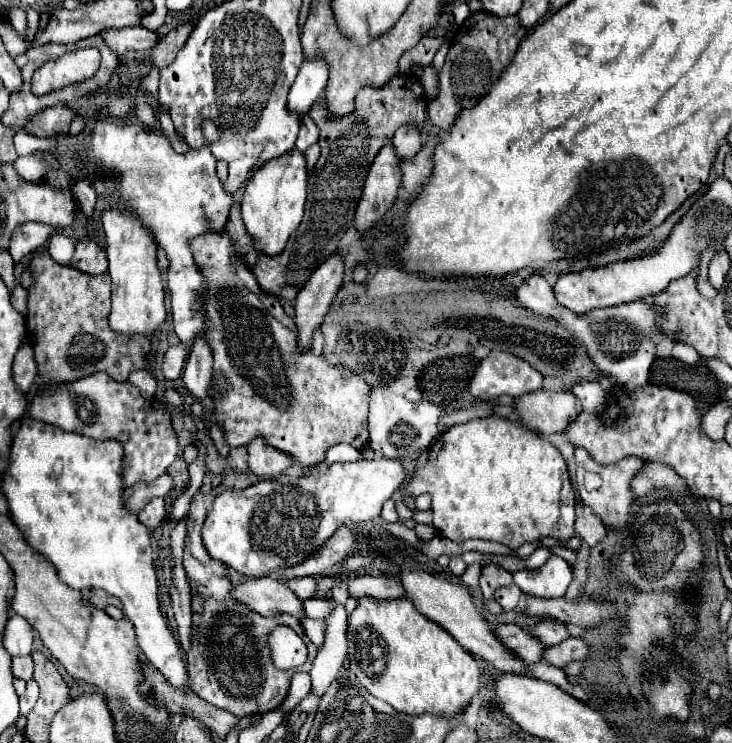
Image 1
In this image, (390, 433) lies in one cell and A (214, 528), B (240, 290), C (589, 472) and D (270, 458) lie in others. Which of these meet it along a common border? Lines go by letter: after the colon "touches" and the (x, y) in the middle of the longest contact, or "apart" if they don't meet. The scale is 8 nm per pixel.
A: touches (388, 457)
B: touches (367, 415)
C: apart
D: apart

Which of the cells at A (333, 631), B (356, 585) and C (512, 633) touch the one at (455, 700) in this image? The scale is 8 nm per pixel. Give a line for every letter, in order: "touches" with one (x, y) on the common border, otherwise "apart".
A: touches (346, 645)
B: touches (381, 600)
C: apart

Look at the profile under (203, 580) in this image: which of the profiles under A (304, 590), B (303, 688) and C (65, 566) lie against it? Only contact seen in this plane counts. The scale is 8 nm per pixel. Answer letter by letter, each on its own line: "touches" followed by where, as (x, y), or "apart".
A: apart
B: touches (288, 689)
C: touches (188, 672)

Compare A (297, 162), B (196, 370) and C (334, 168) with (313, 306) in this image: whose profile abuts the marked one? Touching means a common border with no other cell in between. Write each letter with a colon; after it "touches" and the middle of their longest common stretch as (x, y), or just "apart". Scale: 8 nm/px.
A: apart
B: apart
C: touches (312, 273)

